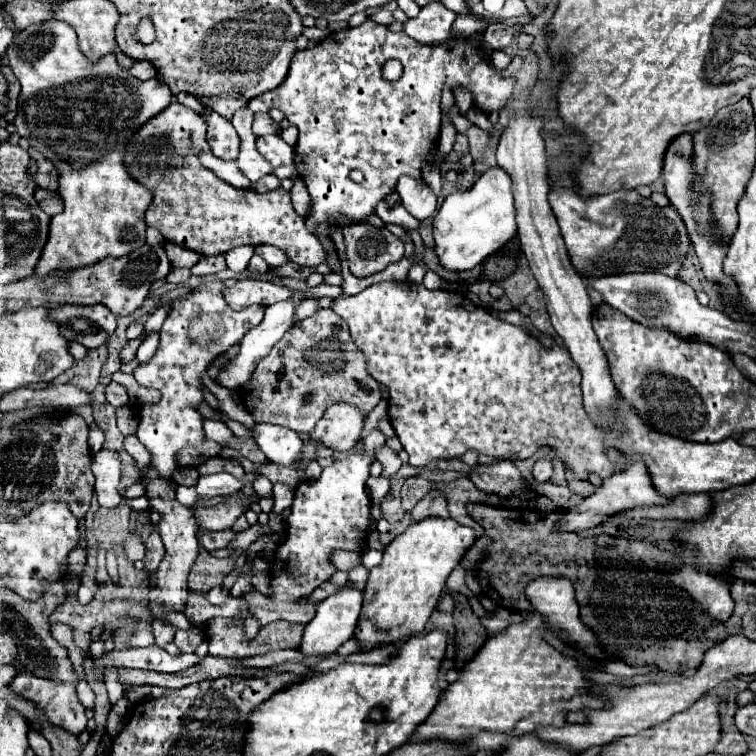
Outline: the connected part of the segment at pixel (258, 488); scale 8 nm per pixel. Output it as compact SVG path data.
M263 475L255 479L253 489L255 489L255 493L257 493L259 497L271 497L271 495L273 495L273 485L271 485L271 481L269 481L267 477L263 477Z

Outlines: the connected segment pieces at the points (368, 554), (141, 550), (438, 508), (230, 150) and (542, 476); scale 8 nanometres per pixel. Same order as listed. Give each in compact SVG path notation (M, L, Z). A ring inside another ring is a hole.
M367 549L363 555L363 567L367 567L367 569L373 569L373 567L377 567L379 563L381 563L381 553L379 551L375 551L375 549Z
M129 535L125 539L125 555L127 555L129 563L145 559L145 545L143 545L143 541L141 541L139 535Z
M431 489L429 495L425 495L413 509L411 509L411 521L423 521L427 517L441 517L447 519L449 511L447 511L447 499L441 491Z
M205 109L201 117L207 121L207 143L215 157L237 159L239 155L239 135L231 121L223 119L219 113Z
M543 459L543 461L537 461L535 463L533 479L535 479L535 483L543 483L543 481L547 481L551 477L551 473L553 473L553 465Z

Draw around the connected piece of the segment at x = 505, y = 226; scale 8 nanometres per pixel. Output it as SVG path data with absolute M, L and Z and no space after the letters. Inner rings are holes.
M493 167L483 173L469 191L457 191L445 197L433 219L435 253L441 267L447 271L467 271L479 265L485 257L503 247L517 233L515 225L515 205L511 195L511 177Z

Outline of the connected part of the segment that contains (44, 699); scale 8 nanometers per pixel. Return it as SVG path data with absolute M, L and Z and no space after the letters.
M27 673L17 675L9 687L15 695L31 701L45 715L47 723L69 731L71 735L81 735L85 731L85 707L79 703L75 687Z

